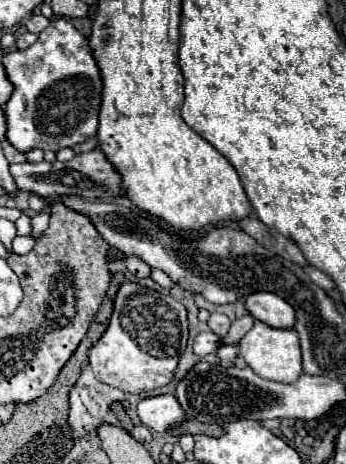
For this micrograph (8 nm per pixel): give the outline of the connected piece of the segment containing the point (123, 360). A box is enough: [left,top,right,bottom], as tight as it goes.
[90,281,188,393]

